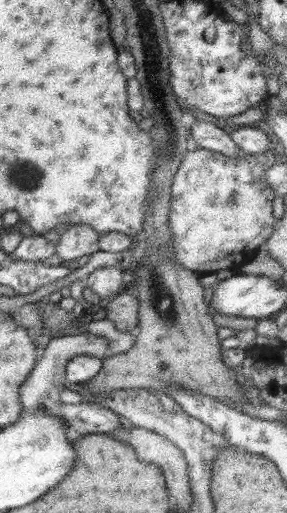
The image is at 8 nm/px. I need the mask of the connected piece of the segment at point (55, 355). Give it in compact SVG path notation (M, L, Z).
M81 332L78 335L53 337L49 340L40 360L37 360L33 369L31 369L29 378L26 378L25 381L23 381L23 386L19 388L21 410L35 412L39 409L43 409L43 411L47 411L49 415L58 415L59 392L69 386L64 378L64 367L67 361L79 354L95 356L95 358L100 359L101 356L103 356L103 352L107 350L107 343L107 339L92 335L88 332Z

